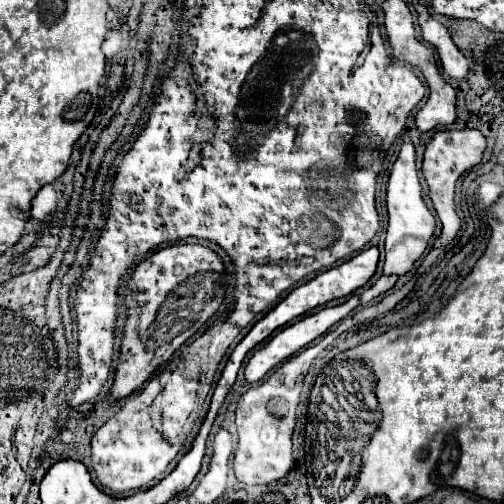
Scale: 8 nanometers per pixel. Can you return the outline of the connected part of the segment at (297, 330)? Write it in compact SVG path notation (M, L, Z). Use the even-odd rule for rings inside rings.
M382 276L380 280L378 280L378 284L372 288L372 294L366 294L366 292L362 292L362 294L354 294L352 298L348 298L344 304L338 304L338 306L332 306L332 308L324 308L324 310L318 310L318 312L314 312L314 314L310 314L310 316L304 316L302 320L298 320L298 322L294 322L294 324L290 324L290 326L286 326L282 332L278 332L274 338L270 338L260 350L256 350L254 354L252 354L252 358L248 360L248 364L246 364L246 368L244 368L244 378L250 382L250 384L256 384L256 382L260 382L274 366L278 366L278 364L282 364L286 358L290 358L292 354L296 354L298 350L302 350L308 342L312 342L312 340L316 340L316 338L320 338L322 334L326 334L336 322L340 322L342 318L346 318L356 306L360 306L360 304L366 304L366 300L370 298L376 298L378 294L382 294L382 292L388 292L388 288L390 288L392 284L390 284L390 278L388 276Z

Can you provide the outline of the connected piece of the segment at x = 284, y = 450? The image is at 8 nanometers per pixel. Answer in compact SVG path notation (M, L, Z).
M343 320L334 330L326 334L318 344L302 350L299 354L286 360L278 370L274 370L260 386L254 386L250 390L246 390L236 406L236 426L238 426L238 446L236 446L236 454L234 454L234 474L240 482L244 484L270 484L282 476L288 474L290 466L292 466L292 432L296 426L296 406L300 400L300 388L302 388L302 380L308 372L308 368L312 366L312 360L316 358L316 354L320 354L338 334L344 332Z

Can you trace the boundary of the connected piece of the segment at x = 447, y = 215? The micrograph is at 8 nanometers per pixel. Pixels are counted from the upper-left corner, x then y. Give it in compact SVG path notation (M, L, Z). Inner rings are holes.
M470 128L454 130L454 132L452 130L436 132L432 136L430 144L426 146L422 174L424 174L424 180L426 180L428 188L430 188L430 198L432 198L434 210L436 210L440 222L442 222L442 232L436 238L434 244L448 244L456 236L456 232L460 230L460 218L456 216L456 210L454 210L454 188L456 188L456 180L466 170L470 170L472 166L480 164L480 160L484 156L484 150L486 150L486 138L478 130L470 130Z

